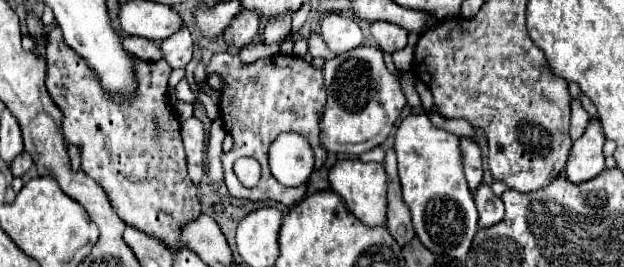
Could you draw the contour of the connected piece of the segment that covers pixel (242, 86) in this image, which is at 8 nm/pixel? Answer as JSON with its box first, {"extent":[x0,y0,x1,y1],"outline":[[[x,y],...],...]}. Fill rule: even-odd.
{"extent":[207,53,327,207],"outline":[[[215,53],[207,65],[207,75],[219,75],[223,79],[225,89],[221,91],[221,103],[219,113],[223,119],[223,125],[227,133],[233,137],[233,149],[223,155],[223,169],[225,169],[225,185],[229,193],[237,199],[249,199],[249,201],[277,201],[287,207],[295,205],[303,199],[307,185],[301,185],[297,189],[283,187],[281,183],[275,183],[269,173],[267,163],[267,151],[269,141],[277,137],[277,133],[297,129],[297,133],[305,135],[315,151],[315,169],[319,169],[327,157],[325,147],[319,141],[319,119],[325,109],[327,91],[323,85],[323,71],[315,69],[311,63],[307,63],[301,57],[283,55],[277,53],[267,59],[259,59],[251,65],[245,65],[239,59],[239,53]],[[239,157],[253,157],[261,163],[261,179],[257,187],[247,189],[241,185],[237,175],[233,173],[233,163]]]}

